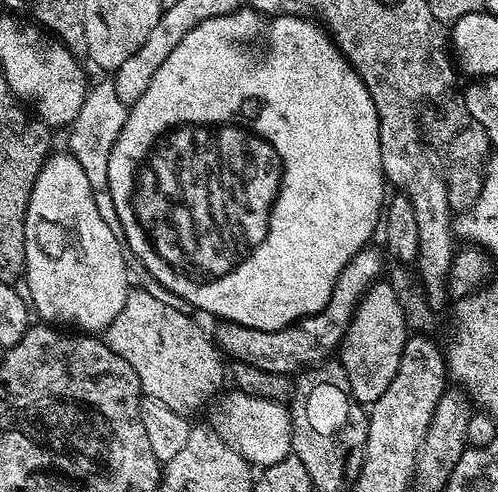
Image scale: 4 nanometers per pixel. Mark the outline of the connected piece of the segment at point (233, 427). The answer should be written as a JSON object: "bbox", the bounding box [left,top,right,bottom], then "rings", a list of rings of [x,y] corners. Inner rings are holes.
{"bbox":[221,391,292,469],"rings":[[[237,391],[231,394],[222,407],[221,436],[232,443],[245,460],[260,469],[277,464],[291,454],[292,423],[289,408],[285,404],[250,397]]]}

